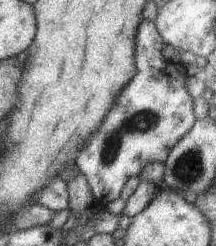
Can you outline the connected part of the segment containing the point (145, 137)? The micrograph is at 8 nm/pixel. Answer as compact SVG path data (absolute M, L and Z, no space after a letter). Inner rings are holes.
M143 19L134 40L135 76L121 89L100 127L77 153L75 166L86 178L94 200L106 196L115 200L126 180L138 176L147 163L163 163L169 150L193 126L186 66L165 59L161 53L164 46L154 22Z

